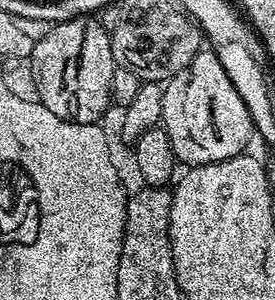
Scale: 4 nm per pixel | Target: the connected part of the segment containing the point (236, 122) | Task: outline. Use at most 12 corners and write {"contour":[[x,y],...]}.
{"contour":[[213,51],[165,82],[177,160],[237,157],[248,107]]}

